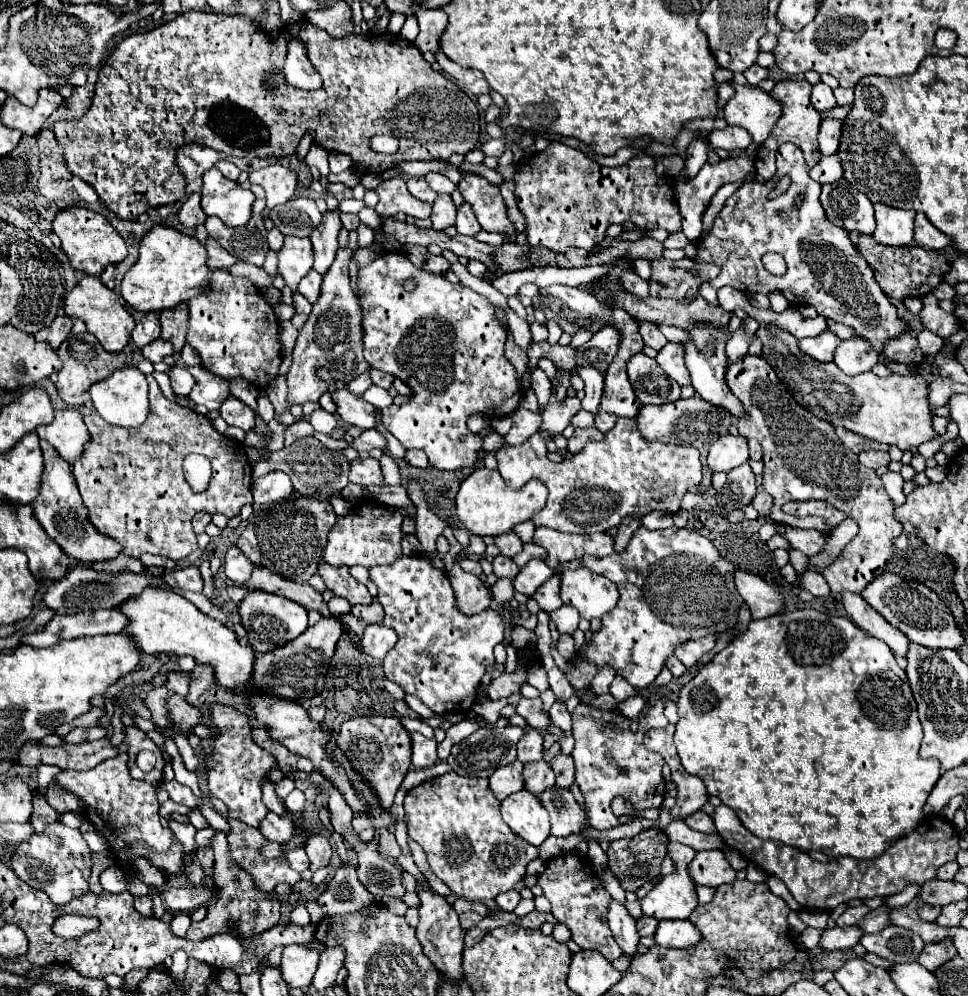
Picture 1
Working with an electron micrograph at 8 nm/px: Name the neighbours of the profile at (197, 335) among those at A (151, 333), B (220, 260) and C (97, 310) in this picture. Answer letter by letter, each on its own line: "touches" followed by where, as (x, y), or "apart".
A: apart
B: touches (219, 268)
C: apart

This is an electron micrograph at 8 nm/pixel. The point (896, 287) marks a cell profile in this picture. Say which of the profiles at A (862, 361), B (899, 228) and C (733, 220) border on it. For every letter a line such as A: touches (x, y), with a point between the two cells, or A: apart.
A: apart
B: touches (889, 245)
C: touches (872, 271)

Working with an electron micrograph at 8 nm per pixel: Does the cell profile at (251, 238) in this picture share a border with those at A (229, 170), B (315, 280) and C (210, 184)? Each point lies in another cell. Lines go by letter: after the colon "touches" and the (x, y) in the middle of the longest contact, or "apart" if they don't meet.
A: apart
B: apart
C: touches (235, 226)

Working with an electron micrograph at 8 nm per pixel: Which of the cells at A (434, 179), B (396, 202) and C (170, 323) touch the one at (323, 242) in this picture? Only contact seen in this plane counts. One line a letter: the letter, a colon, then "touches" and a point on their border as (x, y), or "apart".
A: apart
B: apart
C: apart

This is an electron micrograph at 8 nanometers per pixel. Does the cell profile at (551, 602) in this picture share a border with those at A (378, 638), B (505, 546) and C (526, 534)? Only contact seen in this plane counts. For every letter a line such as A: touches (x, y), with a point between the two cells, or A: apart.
A: apart
B: apart
C: apart

